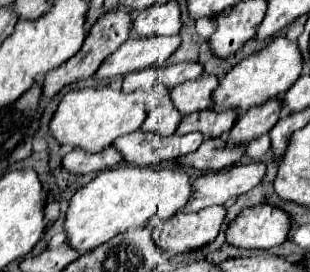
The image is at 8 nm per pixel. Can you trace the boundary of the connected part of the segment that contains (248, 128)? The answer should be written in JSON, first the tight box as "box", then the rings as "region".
{"box":[230,98,282,144],"region":[[[272,98],[266,106],[258,106],[258,110],[250,110],[250,114],[242,114],[234,128],[230,130],[230,144],[246,144],[272,130],[272,126],[280,120],[282,114],[282,98]]]}

